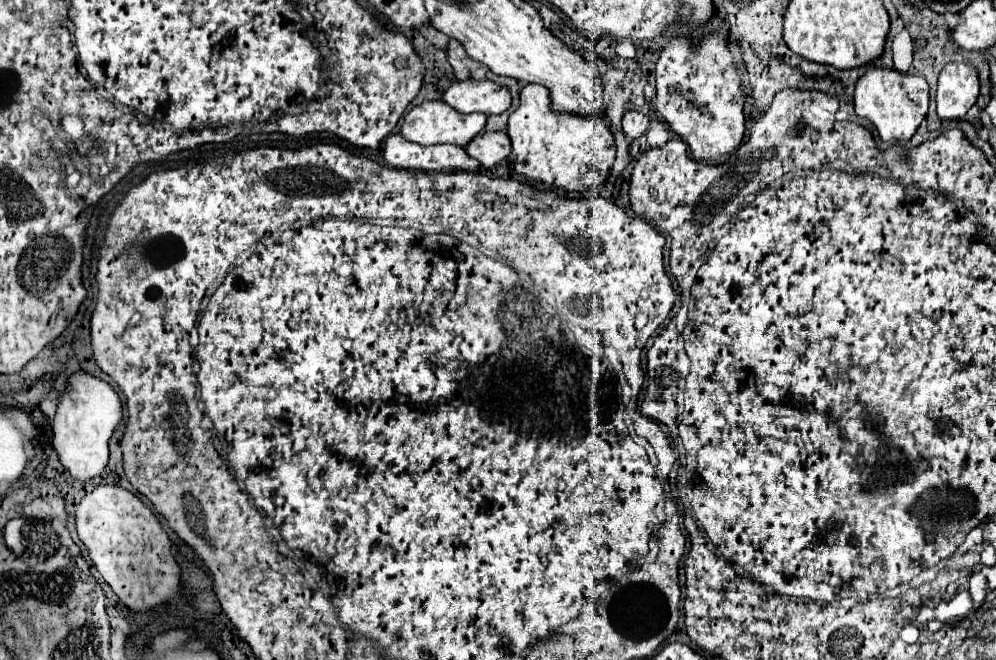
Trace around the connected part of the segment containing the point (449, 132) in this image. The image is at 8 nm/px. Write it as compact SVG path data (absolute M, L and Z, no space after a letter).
M429 100L429 102L423 102L423 104L419 104L407 112L403 126L401 126L401 134L409 142L417 142L421 146L453 144L465 148L473 140L473 136L477 136L485 128L485 120L487 120L485 114L479 114L479 112L459 114L457 110L453 110L443 100Z

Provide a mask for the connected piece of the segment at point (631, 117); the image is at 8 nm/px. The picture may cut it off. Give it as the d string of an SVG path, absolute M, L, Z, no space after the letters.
M627 110L623 114L623 132L627 138L631 138L631 140L639 138L647 130L647 126L649 126L649 118L643 112Z

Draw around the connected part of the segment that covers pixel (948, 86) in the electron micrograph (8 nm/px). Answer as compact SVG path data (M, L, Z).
M947 64L937 84L937 116L941 120L965 118L967 110L977 102L979 78L969 64Z

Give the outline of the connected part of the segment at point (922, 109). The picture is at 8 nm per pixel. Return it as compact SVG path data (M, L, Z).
M869 68L855 86L855 112L859 116L867 116L879 130L879 138L883 142L891 140L911 140L921 122L927 116L929 108L929 88L923 76L901 74L897 70L885 68Z

